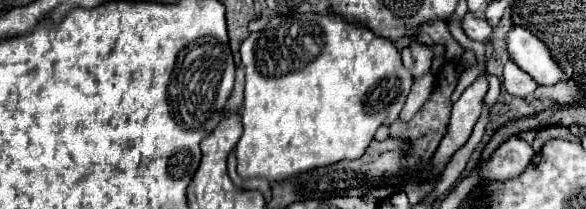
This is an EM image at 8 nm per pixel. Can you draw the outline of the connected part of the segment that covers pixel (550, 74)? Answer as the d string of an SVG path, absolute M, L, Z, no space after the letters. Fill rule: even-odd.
M513 26L507 32L505 42L509 58L537 84L551 86L557 82L567 82L567 76L551 56L549 48L523 26Z

